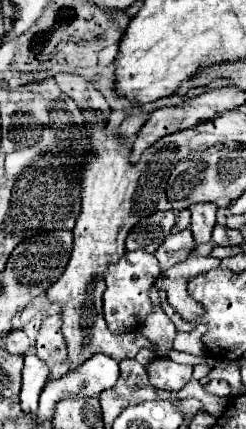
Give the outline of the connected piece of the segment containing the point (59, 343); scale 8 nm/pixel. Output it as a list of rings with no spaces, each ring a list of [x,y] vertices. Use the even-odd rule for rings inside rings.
[[[52,315],[48,317],[38,333],[36,339],[36,355],[48,365],[50,375],[48,381],[56,381],[62,375],[66,375],[68,371],[68,363],[66,363],[66,343],[64,337],[60,333],[60,315]]]

